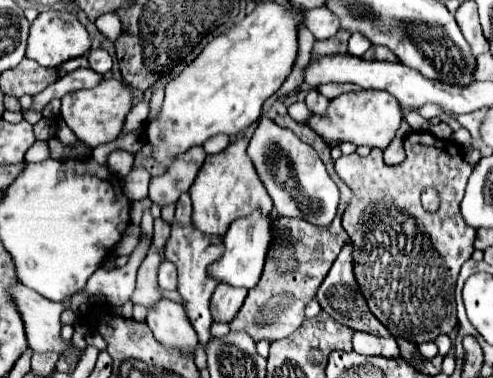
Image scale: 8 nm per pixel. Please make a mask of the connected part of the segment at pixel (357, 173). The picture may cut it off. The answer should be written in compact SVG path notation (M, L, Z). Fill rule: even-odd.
M411 133L405 137L405 145L407 145L407 157L403 163L399 165L393 165L393 167L387 167L383 163L383 157L381 157L381 149L371 149L371 153L367 157L359 157L357 153L351 153L351 155L341 155L337 161L335 161L335 173L339 177L343 177L343 183L353 191L353 197L351 201L347 203L345 211L343 211L343 229L349 233L351 241L353 241L353 263L355 263L355 277L359 281L359 287L363 289L363 295L367 297L367 305L371 309L371 313L375 313L375 317L379 317L379 321L383 321L383 325L387 325L387 329L391 329L391 333L397 333L399 337L405 337L407 341L413 341L415 345L423 343L423 341L435 341L437 335L445 333L455 333L455 281L457 281L457 275L459 275L459 269L461 265L473 255L473 241L475 241L475 229L471 225L467 225L461 217L461 211L459 211L459 203L463 199L463 193L465 193L465 185L467 185L467 179L473 171L473 167L463 159L463 153L461 149L453 143L453 141L439 141L437 137L431 137L431 133ZM423 187L435 187L441 195L441 207L437 213L427 213L423 207L421 207L421 191Z

